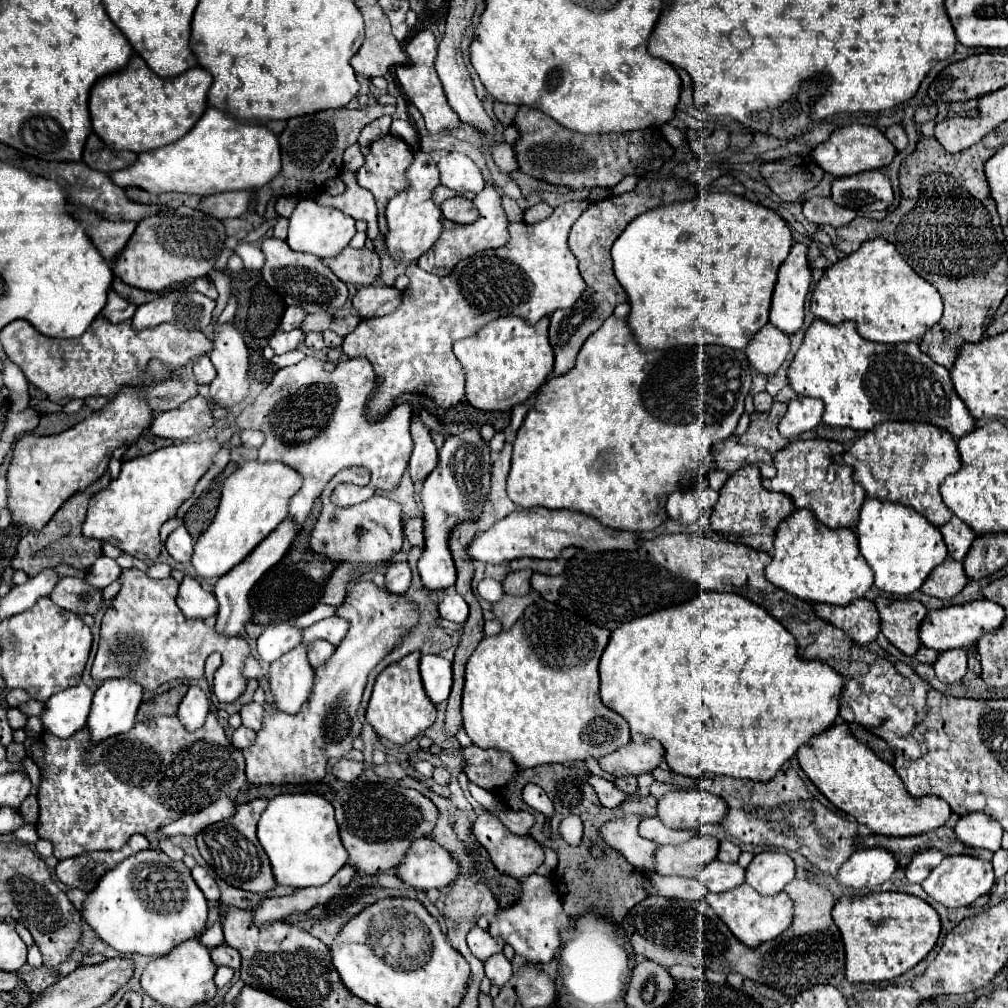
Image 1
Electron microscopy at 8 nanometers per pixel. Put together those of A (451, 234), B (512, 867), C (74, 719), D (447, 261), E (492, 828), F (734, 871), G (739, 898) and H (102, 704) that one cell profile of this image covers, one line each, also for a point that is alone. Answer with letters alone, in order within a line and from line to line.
A D
B E
C
F
G
H

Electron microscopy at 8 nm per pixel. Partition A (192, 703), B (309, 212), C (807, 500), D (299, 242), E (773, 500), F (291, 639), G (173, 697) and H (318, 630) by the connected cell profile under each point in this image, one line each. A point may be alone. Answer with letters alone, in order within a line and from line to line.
A
B D
C
E
F
G
H

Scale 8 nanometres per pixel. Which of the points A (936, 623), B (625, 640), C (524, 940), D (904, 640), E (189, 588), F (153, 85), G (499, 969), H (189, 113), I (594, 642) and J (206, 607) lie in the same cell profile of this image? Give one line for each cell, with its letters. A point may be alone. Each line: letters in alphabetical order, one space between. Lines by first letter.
A
B
C
D
E J
F H
G
I

